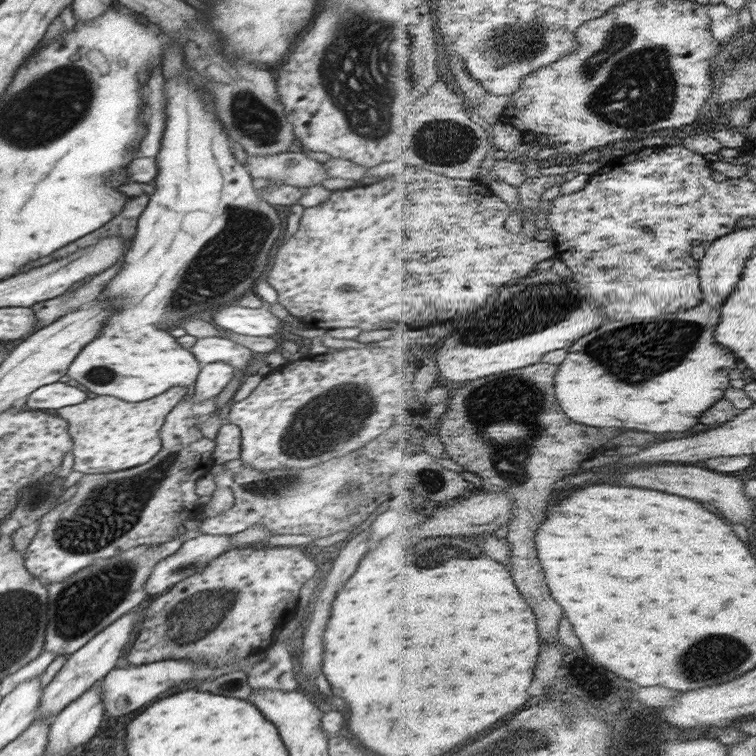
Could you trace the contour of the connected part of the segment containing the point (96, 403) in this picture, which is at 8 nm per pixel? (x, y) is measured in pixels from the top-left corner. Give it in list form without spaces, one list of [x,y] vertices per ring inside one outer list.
[[[176,386],[148,402],[132,404],[120,398],[96,396],[76,406],[56,409],[56,414],[68,421],[68,432],[74,442],[73,470],[84,474],[104,474],[134,468],[152,460],[162,446],[158,436],[160,426],[165,423],[167,414],[186,394],[187,388]]]

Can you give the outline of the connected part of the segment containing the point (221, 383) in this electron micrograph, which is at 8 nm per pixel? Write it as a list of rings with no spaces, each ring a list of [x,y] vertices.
[[[227,362],[202,365],[197,376],[198,380],[195,382],[194,398],[197,401],[216,398],[230,384],[230,380],[235,377],[236,371],[236,368],[230,366]]]

